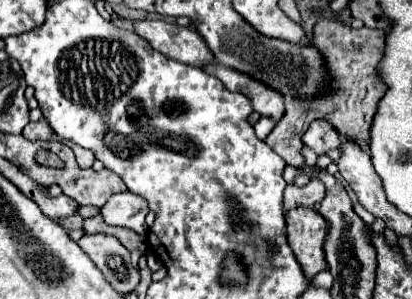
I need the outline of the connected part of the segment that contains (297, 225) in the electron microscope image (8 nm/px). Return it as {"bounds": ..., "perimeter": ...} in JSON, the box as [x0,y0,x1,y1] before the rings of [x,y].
{"bounds":[285,207,327,279],"perimeter":[[[305,207],[287,211],[285,221],[287,221],[289,247],[293,249],[305,277],[313,279],[317,273],[327,269],[325,251],[323,251],[327,221],[317,211]]]}

